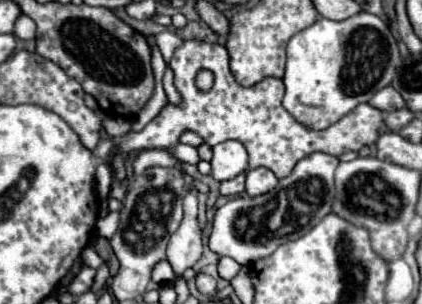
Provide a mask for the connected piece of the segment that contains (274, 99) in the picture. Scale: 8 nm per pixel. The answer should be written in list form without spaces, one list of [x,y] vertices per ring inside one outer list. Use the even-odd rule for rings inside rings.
[[[185,40],[175,50],[169,66],[175,72],[175,88],[177,88],[177,92],[181,96],[181,102],[179,104],[169,104],[167,102],[161,108],[161,112],[141,132],[131,132],[125,142],[121,142],[117,148],[113,148],[111,150],[111,156],[115,152],[131,154],[131,152],[137,152],[137,150],[143,150],[143,148],[175,148],[175,144],[179,142],[179,136],[183,132],[195,132],[209,146],[215,146],[215,144],[225,142],[225,140],[237,140],[237,142],[241,142],[247,148],[247,152],[249,152],[249,168],[265,166],[277,178],[285,178],[285,176],[291,174],[291,170],[295,168],[295,164],[299,160],[303,160],[305,156],[309,156],[313,152],[325,152],[325,154],[341,156],[341,154],[345,154],[349,150],[359,152],[363,146],[375,144],[377,138],[379,138],[381,126],[383,126],[383,112],[381,110],[375,110],[369,104],[359,104],[351,114],[347,114],[337,124],[329,126],[327,130],[319,130],[319,132],[307,130],[305,126],[301,126],[299,122],[295,122],[293,116],[289,116],[289,112],[283,108],[282,100],[285,90],[283,80],[279,80],[279,78],[263,78],[259,84],[255,84],[251,88],[243,88],[243,86],[239,86],[235,82],[235,78],[233,78],[233,74],[229,70],[229,54],[227,54],[227,50],[225,50],[223,44],[209,44],[209,42],[199,42],[199,40]],[[203,68],[207,68],[207,70],[211,70],[215,74],[215,84],[213,84],[213,88],[209,92],[201,92],[195,86],[197,70],[203,70]]]

